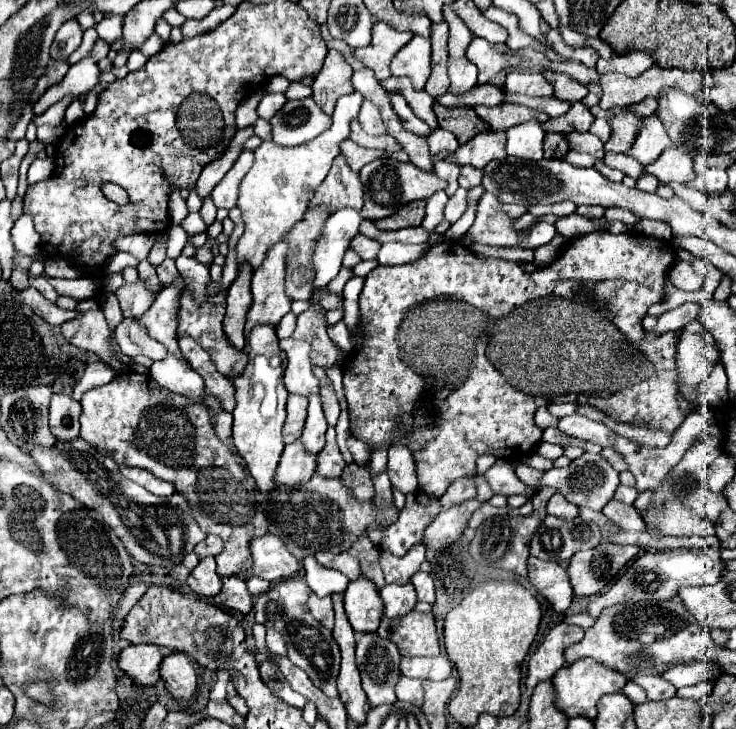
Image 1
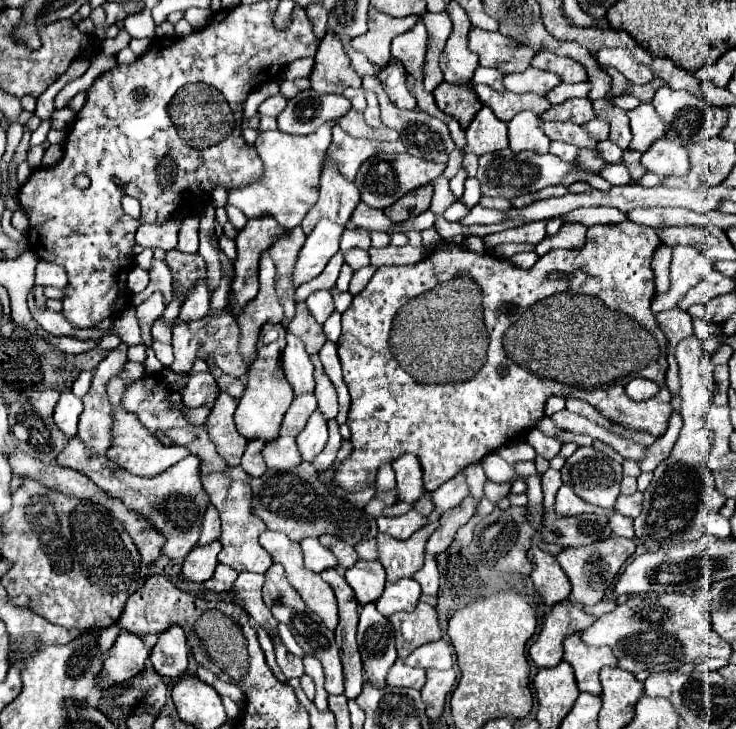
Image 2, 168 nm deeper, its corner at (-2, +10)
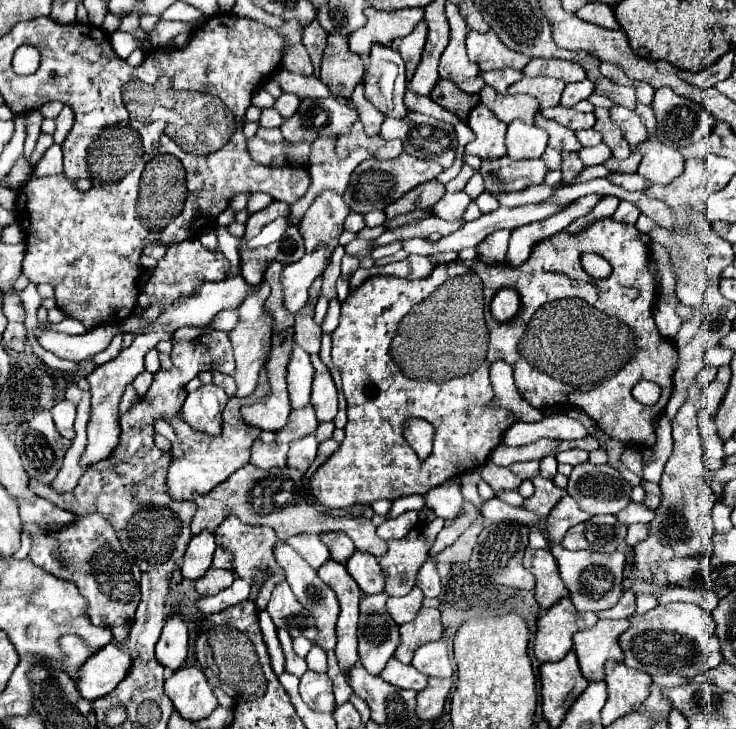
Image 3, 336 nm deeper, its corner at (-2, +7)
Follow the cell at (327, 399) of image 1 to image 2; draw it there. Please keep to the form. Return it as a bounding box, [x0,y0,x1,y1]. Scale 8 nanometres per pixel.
[311,354,337,420]

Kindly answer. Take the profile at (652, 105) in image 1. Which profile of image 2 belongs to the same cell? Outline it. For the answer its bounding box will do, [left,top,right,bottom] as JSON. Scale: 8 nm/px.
[609,96,641,110]

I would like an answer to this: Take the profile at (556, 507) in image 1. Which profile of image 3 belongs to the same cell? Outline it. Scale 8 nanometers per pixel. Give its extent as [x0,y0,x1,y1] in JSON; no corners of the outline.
[547,495,591,543]

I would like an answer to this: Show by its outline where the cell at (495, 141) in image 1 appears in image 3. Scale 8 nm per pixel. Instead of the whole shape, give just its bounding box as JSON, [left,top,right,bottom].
[465,105,507,159]

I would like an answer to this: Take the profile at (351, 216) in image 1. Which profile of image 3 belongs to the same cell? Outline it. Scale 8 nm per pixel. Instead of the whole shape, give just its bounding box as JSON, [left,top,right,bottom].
[283,243,329,313]

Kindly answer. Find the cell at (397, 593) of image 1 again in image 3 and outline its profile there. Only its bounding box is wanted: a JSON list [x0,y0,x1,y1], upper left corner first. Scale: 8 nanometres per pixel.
[387,587,423,625]

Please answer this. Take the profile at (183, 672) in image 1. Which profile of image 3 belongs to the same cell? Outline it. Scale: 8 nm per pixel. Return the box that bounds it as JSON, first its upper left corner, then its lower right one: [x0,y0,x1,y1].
[155,615,189,673]

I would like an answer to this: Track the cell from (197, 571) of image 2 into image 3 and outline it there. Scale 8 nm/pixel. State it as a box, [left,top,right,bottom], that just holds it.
[181,531,217,581]

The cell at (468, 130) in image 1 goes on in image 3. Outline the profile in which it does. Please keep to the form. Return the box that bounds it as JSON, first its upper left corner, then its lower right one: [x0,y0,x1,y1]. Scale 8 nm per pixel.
[429,79,479,123]

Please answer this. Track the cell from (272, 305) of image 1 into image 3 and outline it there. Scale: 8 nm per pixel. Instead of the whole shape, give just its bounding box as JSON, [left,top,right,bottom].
[229,281,273,397]

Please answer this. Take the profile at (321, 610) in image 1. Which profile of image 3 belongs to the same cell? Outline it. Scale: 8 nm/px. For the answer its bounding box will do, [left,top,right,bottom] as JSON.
[273,541,339,649]

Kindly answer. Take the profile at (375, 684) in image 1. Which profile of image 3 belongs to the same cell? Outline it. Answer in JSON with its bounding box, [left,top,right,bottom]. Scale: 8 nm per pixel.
[359,595,399,675]

